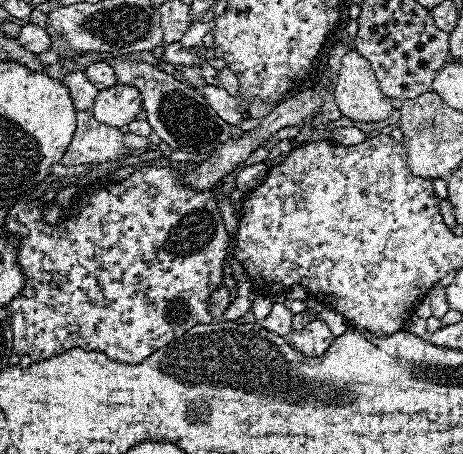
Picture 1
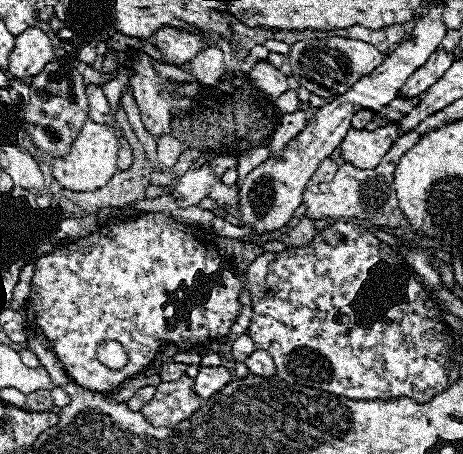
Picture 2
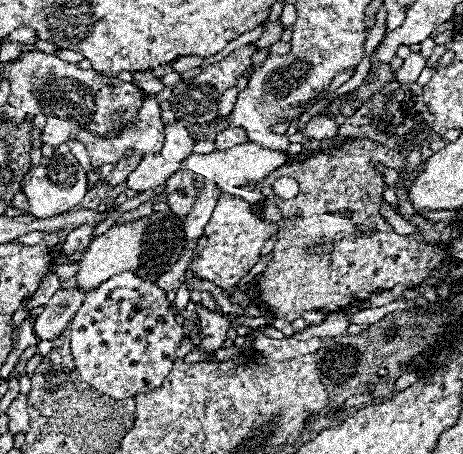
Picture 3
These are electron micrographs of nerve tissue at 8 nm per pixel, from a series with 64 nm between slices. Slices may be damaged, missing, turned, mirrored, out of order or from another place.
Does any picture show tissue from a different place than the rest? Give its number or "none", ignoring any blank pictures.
3

